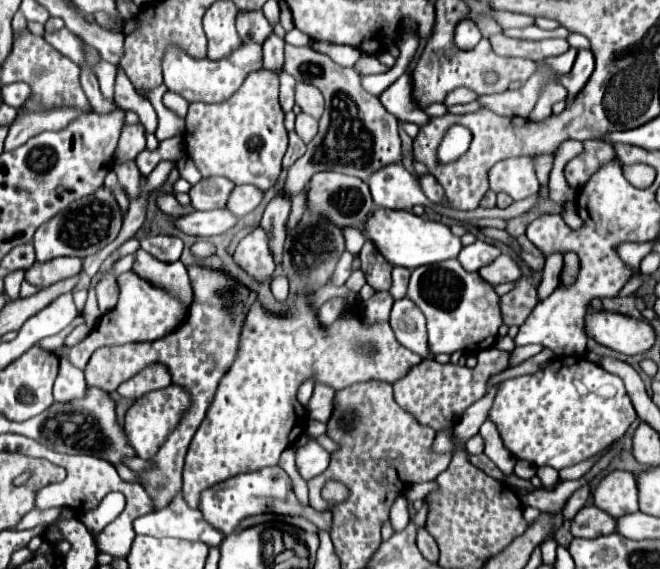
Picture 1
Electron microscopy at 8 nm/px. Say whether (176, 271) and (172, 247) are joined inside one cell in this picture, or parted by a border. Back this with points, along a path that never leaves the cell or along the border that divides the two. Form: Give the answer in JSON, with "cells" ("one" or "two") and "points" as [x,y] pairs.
{"cells":"two","points":[[141,247],[147,253],[151,254],[153,257],[155,257],[155,259],[158,259],[159,261],[175,262],[180,259]]}

